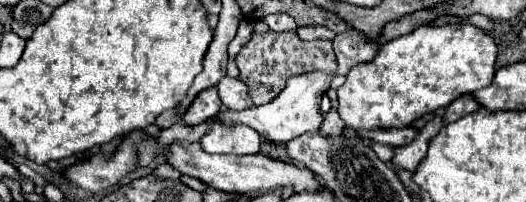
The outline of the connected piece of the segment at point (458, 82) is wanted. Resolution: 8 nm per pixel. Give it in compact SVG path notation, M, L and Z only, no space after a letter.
M468 23L442 25L442 27L418 27L408 35L388 41L380 47L378 55L368 63L358 63L350 69L346 83L338 89L338 113L346 127L356 131L370 129L402 129L410 127L416 119L426 113L432 113L440 107L448 107L454 99L466 93L484 89L494 79L494 61L496 61L496 43L494 39Z

